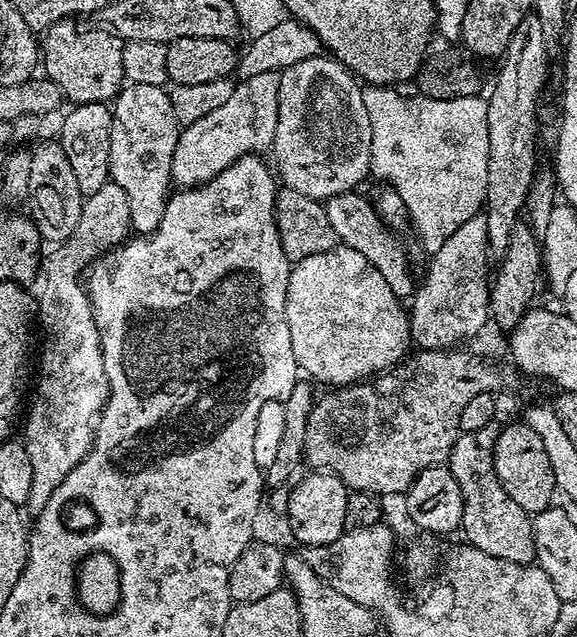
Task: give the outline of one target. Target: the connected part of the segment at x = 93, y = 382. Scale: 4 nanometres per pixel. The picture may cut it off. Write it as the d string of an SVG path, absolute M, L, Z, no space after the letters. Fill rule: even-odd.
M109 180L97 192L86 195L83 199L83 207L81 208L81 220L78 221L77 228L74 229L73 234L69 236L67 242L58 243L54 247L55 250L51 255L46 255L45 261L41 266L41 282L43 278L43 287L40 288L39 294L37 290L37 322L38 325L43 325L43 355L39 358L39 379L35 382L35 395L30 395L29 405L25 410L25 418L27 414L27 423L23 426L22 441L25 443L29 456L33 460L33 488L27 490L26 505L32 506L35 512L43 509L43 505L49 500L49 496L61 484L61 480L65 480L65 476L69 476L69 472L73 472L73 468L77 468L77 464L81 464L81 460L87 453L90 452L91 446L95 443L95 428L99 425L99 418L103 415L103 405L107 402L107 394L111 389L109 388L109 380L105 372L105 360L103 359L103 345L101 344L101 336L99 329L95 323L95 312L91 306L91 297L87 294L84 283L81 281L81 274L79 278L79 270L86 271L100 256L108 250L114 251L116 248L128 241L129 235L132 233L130 222L129 200L125 191L122 190L115 182Z

